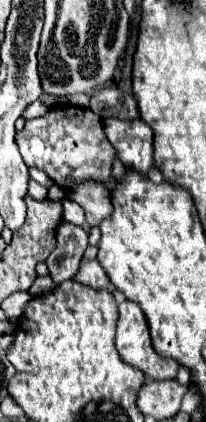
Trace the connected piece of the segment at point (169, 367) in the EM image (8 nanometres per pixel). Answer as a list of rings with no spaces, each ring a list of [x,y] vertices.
[[[125,300],[119,304],[119,322],[117,322],[117,350],[121,358],[139,368],[145,376],[165,380],[175,378],[179,364],[173,358],[163,358],[153,350],[147,318],[141,308]]]

